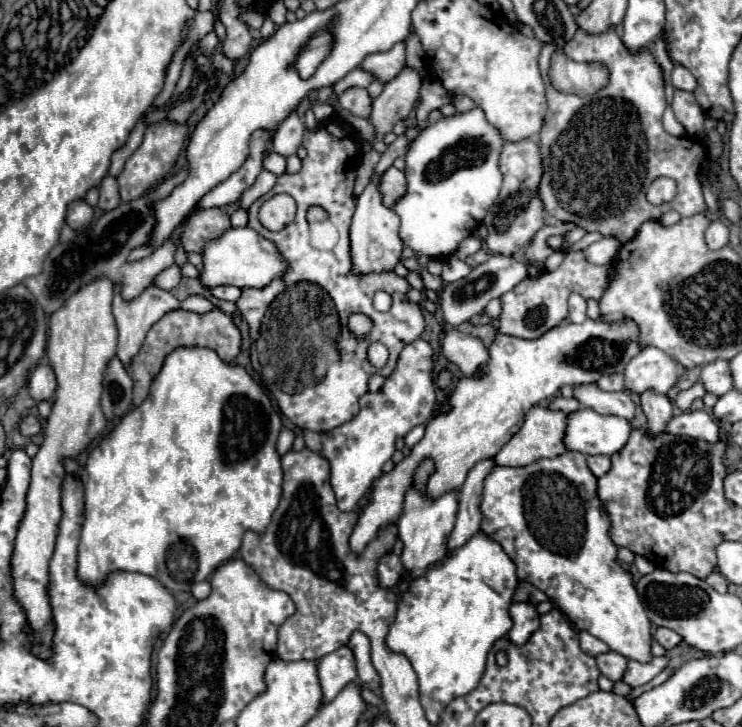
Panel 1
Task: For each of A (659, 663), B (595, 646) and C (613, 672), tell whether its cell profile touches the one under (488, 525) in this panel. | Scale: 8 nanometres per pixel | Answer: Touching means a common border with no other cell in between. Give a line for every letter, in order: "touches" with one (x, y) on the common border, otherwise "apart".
A: touches (641, 662)
B: touches (597, 638)
C: touches (620, 654)

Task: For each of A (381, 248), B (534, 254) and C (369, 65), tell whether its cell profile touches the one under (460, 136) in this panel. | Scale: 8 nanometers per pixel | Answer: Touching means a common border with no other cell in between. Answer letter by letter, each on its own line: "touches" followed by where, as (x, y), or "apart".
A: touches (399, 226)
B: apart
C: apart

